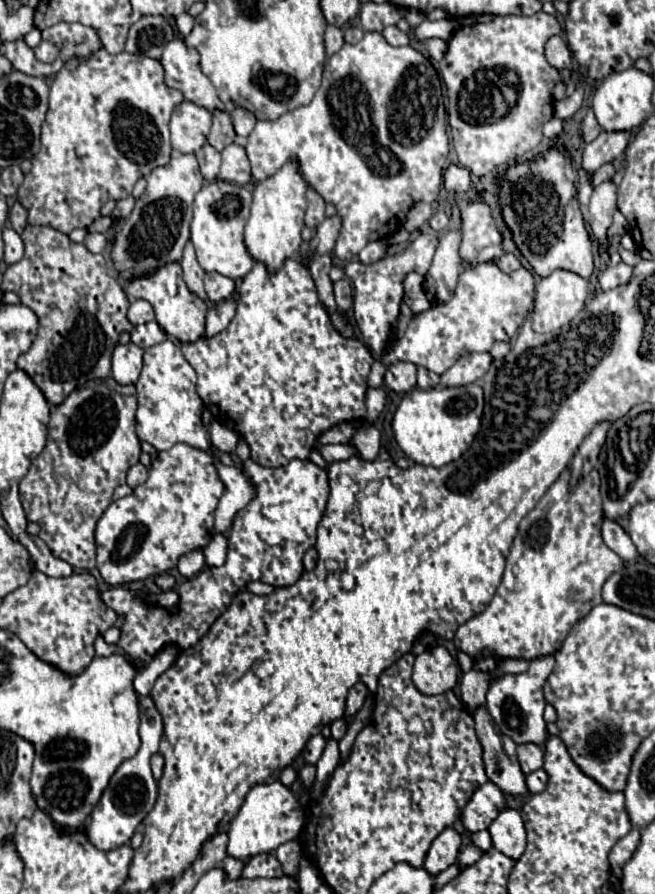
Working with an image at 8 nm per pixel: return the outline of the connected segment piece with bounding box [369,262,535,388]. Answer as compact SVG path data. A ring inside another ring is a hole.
M487 262L473 270L461 272L451 302L447 302L447 306L433 306L413 318L405 330L405 336L393 342L385 356L371 366L369 386L383 386L385 368L399 360L407 360L417 366L425 366L435 374L443 374L465 352L489 352L493 342L509 342L529 314L529 308L533 308L533 292L535 280L525 268L513 274L503 274L495 262Z

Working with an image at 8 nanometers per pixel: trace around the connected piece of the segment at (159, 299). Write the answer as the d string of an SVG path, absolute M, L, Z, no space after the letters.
M169 262L169 266L161 266L157 274L149 274L149 278L133 278L133 282L125 282L125 292L131 298L143 298L147 300L157 316L159 326L175 340L179 342L195 342L205 332L205 314L207 306L197 294L193 294L183 278L181 278L181 266L177 262Z

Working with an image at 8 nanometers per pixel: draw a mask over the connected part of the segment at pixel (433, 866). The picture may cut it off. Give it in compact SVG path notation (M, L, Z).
M445 828L433 842L425 856L425 870L431 874L443 872L447 866L451 866L459 856L461 838L453 828Z

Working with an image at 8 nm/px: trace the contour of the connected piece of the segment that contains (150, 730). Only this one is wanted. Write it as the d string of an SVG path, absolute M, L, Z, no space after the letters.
M157 710L143 712L139 736L141 736L139 752L117 768L117 772L113 774L109 786L105 788L99 804L95 806L95 810L91 814L87 838L99 850L113 850L113 848L127 844L131 840L135 828L139 826L139 822L149 814L149 810L153 808L153 804L157 800L157 782L153 780L151 768L149 768L149 758L159 750L159 740L163 736L163 722L161 722L161 714Z

